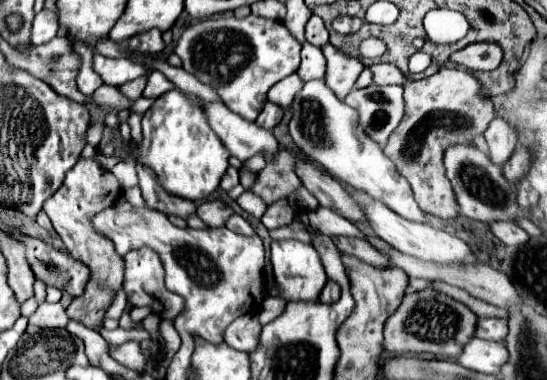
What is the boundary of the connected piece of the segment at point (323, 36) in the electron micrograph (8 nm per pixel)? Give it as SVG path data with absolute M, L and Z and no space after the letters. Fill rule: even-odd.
M311 16L309 18L309 22L307 22L307 26L305 26L305 38L307 38L307 42L311 42L311 44L315 44L315 46L325 46L327 42L329 42L329 32L325 30L325 24L321 22L321 18L319 16Z

